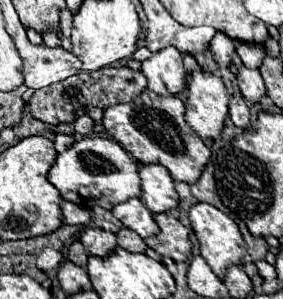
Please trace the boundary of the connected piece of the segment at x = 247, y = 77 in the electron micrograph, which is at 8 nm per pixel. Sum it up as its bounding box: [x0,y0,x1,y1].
[238,68,266,104]

